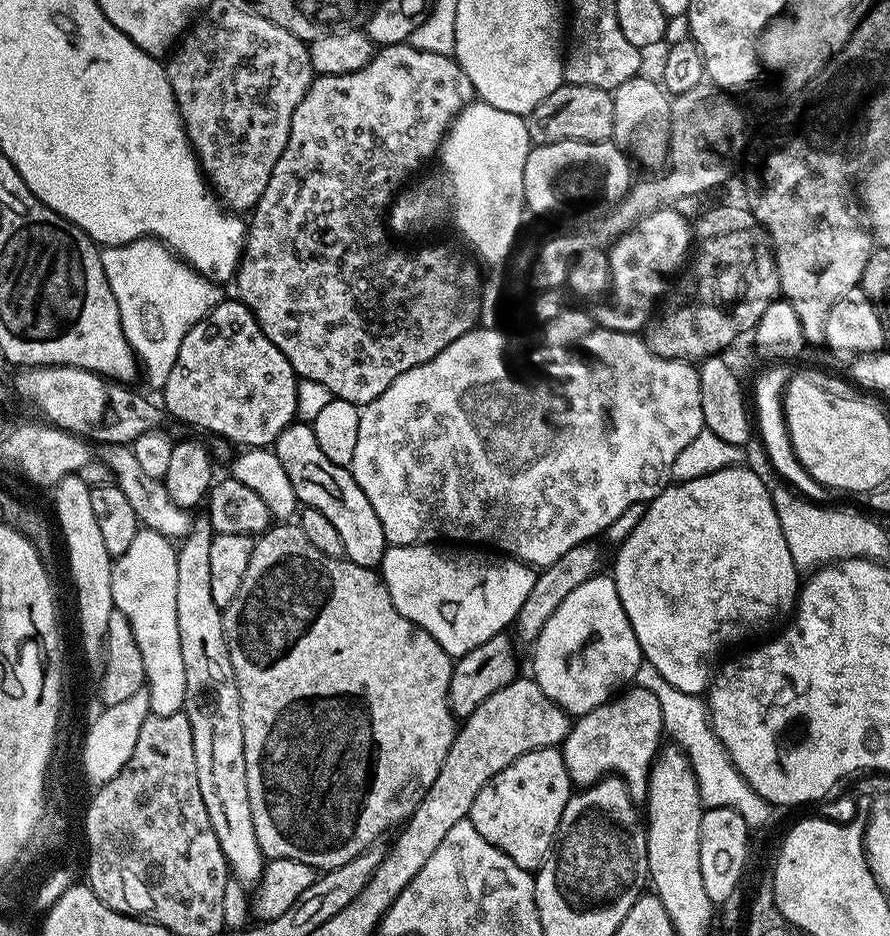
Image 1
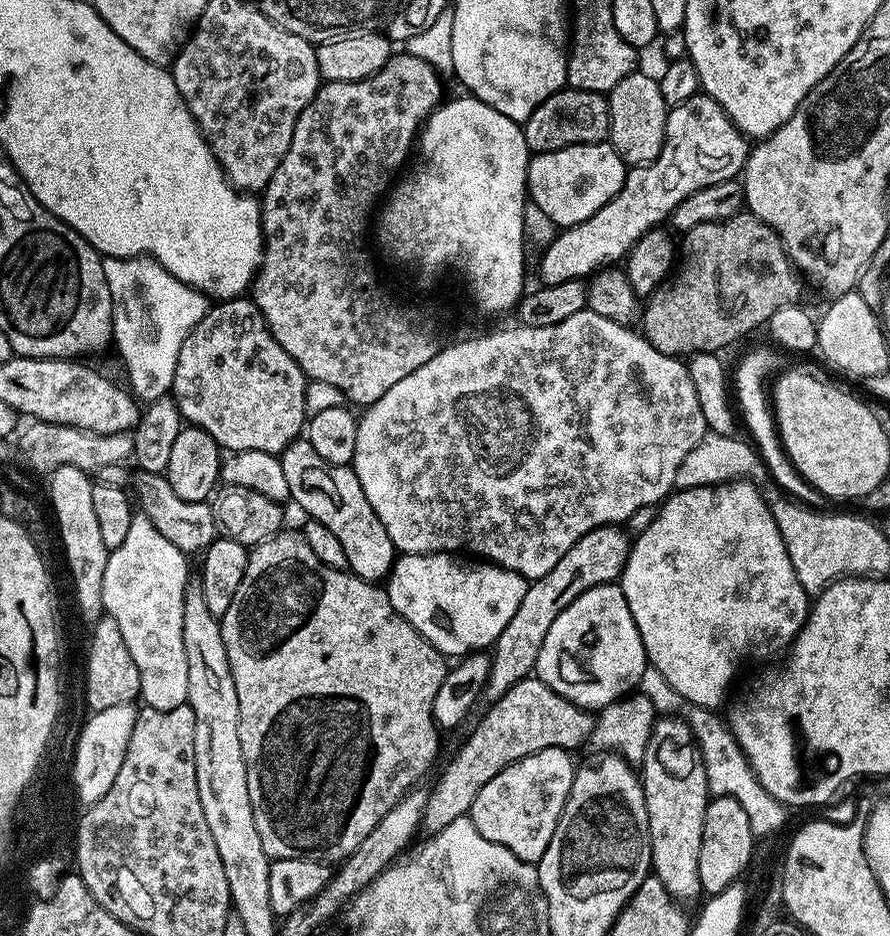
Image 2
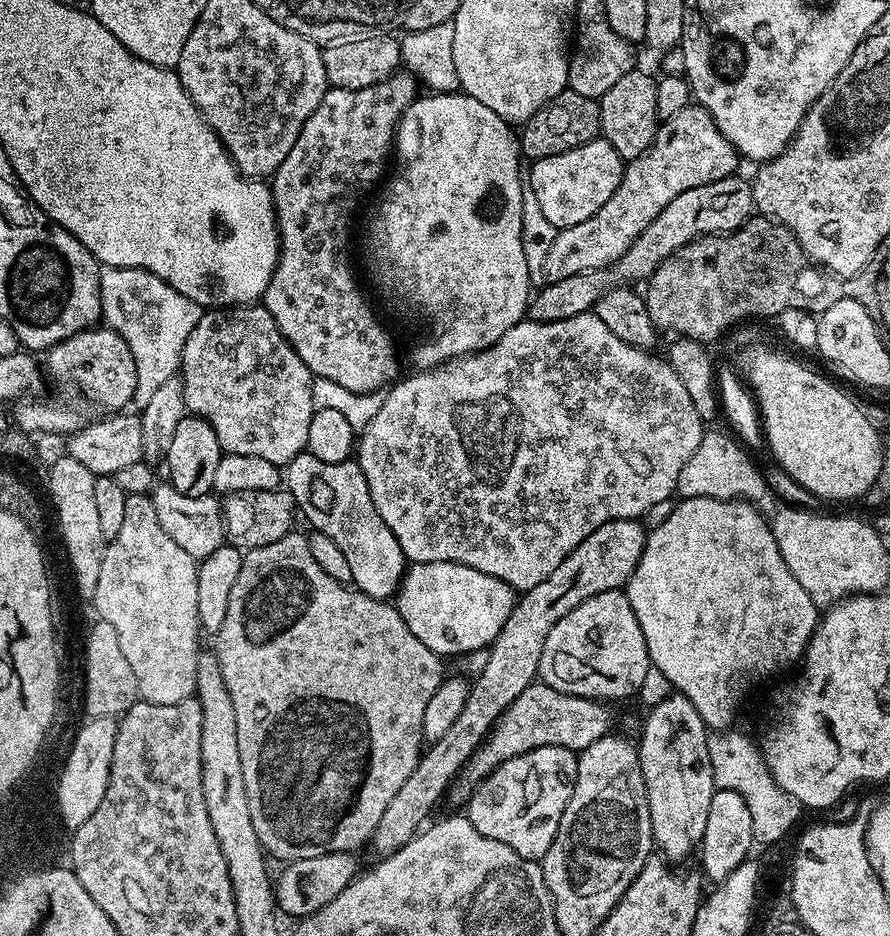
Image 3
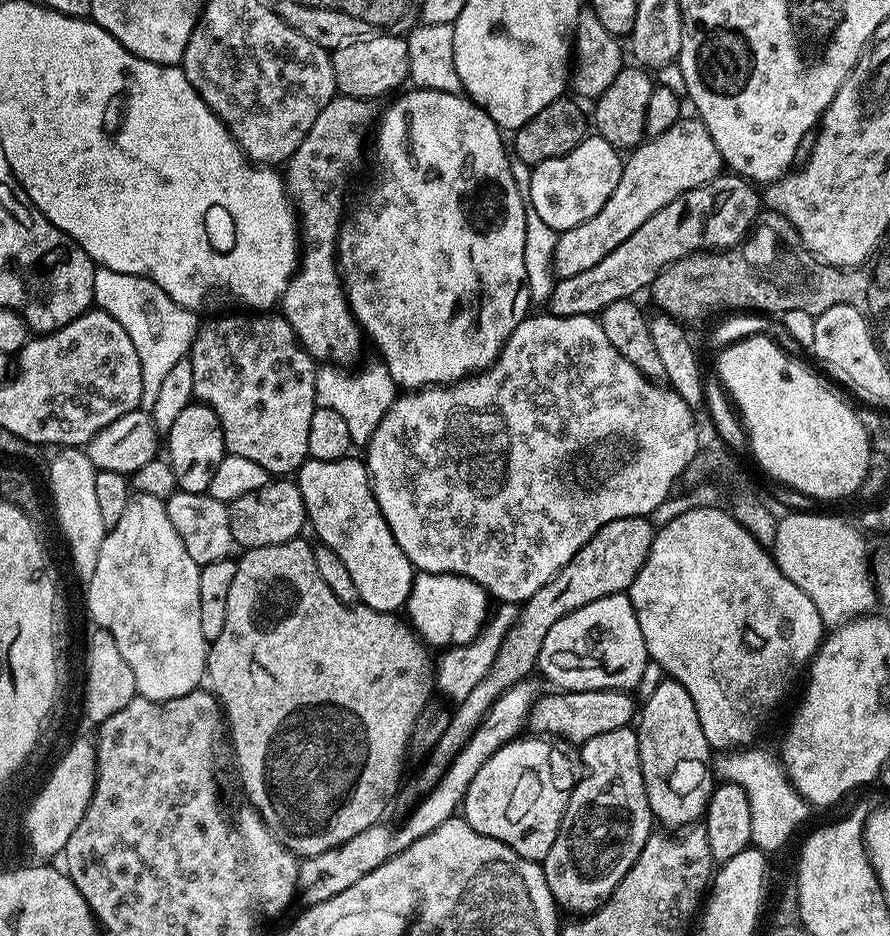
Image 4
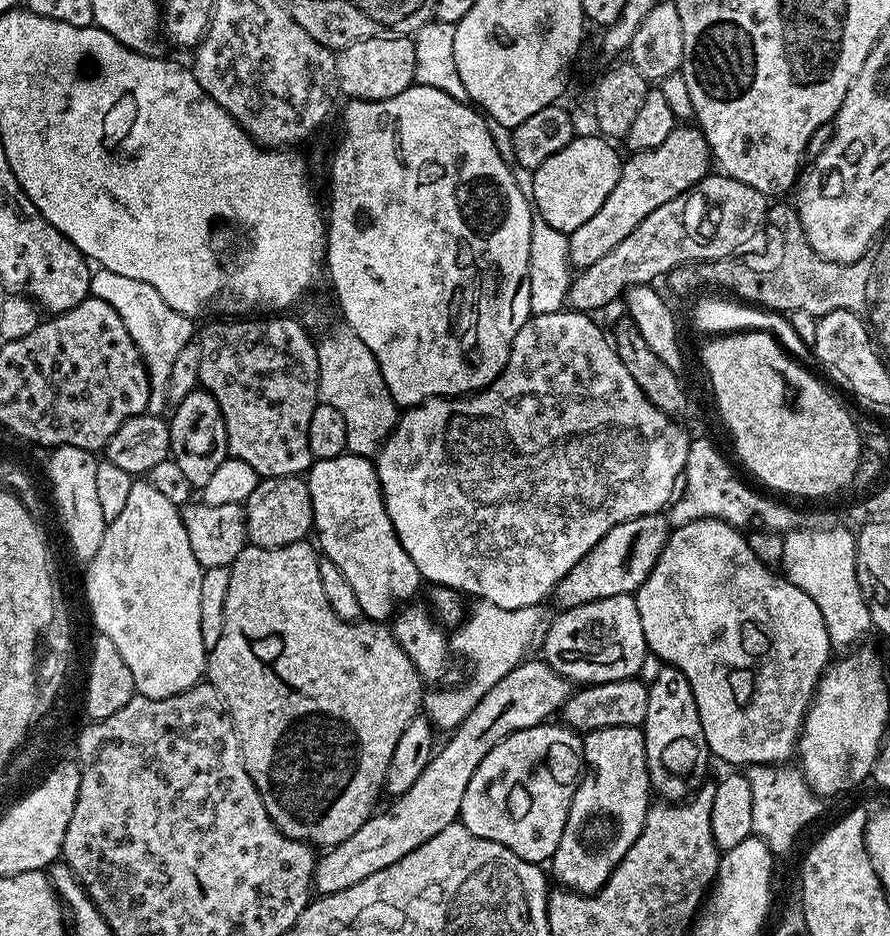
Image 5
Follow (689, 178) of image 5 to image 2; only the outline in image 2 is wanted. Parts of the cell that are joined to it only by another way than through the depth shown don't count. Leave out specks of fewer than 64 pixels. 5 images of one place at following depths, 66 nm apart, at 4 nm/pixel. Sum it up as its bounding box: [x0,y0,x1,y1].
[540,94,750,285]

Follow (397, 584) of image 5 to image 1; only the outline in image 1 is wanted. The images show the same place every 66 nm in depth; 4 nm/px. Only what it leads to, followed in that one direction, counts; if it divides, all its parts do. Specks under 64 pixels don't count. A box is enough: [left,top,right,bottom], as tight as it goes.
[274,422,386,568]

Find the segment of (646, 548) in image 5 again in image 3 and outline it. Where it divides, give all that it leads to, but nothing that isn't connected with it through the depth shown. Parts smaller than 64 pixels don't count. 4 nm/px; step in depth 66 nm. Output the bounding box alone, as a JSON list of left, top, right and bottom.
[370,519,646,858]

